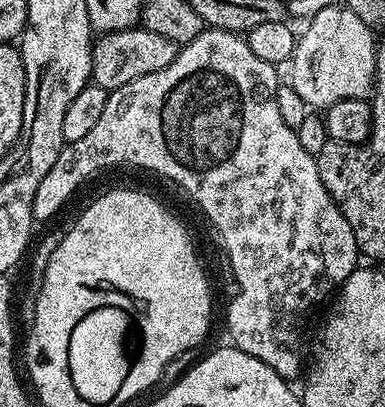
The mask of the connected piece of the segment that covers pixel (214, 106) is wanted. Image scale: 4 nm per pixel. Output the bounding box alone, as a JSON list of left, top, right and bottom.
[33,28,360,380]

